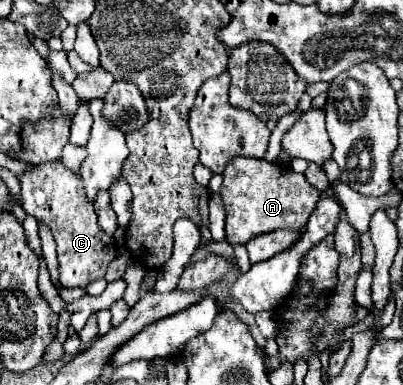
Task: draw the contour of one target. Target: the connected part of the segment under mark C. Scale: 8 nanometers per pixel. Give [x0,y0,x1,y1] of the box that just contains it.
[19,160,115,288]

